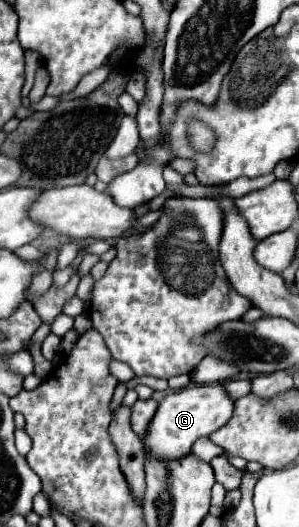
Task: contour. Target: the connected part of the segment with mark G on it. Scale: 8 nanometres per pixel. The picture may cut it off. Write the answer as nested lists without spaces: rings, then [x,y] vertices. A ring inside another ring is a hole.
[[[199,384],[199,386],[187,386],[175,392],[169,392],[161,402],[151,418],[145,436],[141,438],[145,452],[153,460],[179,460],[191,452],[191,446],[195,440],[209,436],[233,414],[233,400],[227,396],[225,388],[221,384]]]

